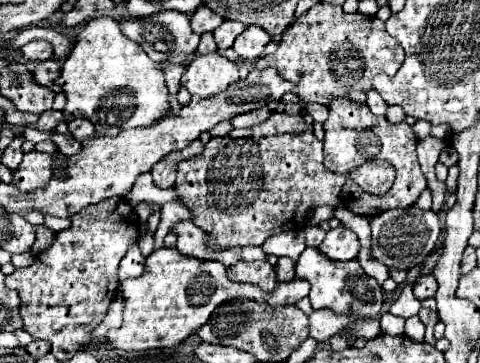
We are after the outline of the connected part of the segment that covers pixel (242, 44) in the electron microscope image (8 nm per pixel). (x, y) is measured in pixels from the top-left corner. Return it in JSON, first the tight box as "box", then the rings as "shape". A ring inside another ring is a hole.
{"box":[234,26,272,60],"shape":[[[248,26],[234,42],[234,52],[242,60],[254,60],[262,56],[264,46],[272,40],[272,36],[266,30],[260,30],[260,26]]]}

